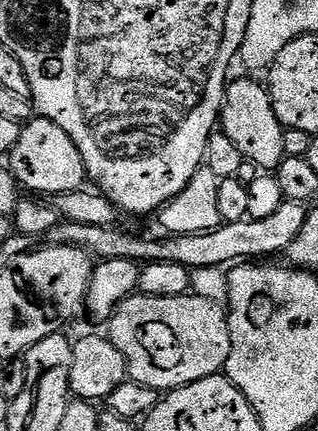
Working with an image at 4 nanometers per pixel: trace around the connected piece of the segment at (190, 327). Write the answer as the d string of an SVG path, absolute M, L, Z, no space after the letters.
M141 292L135 293L114 309L108 329L110 342L124 352L129 381L139 382L159 392L178 390L181 386L219 373L230 355L230 320L227 311L219 303L199 298L193 292L175 298L153 298Z

